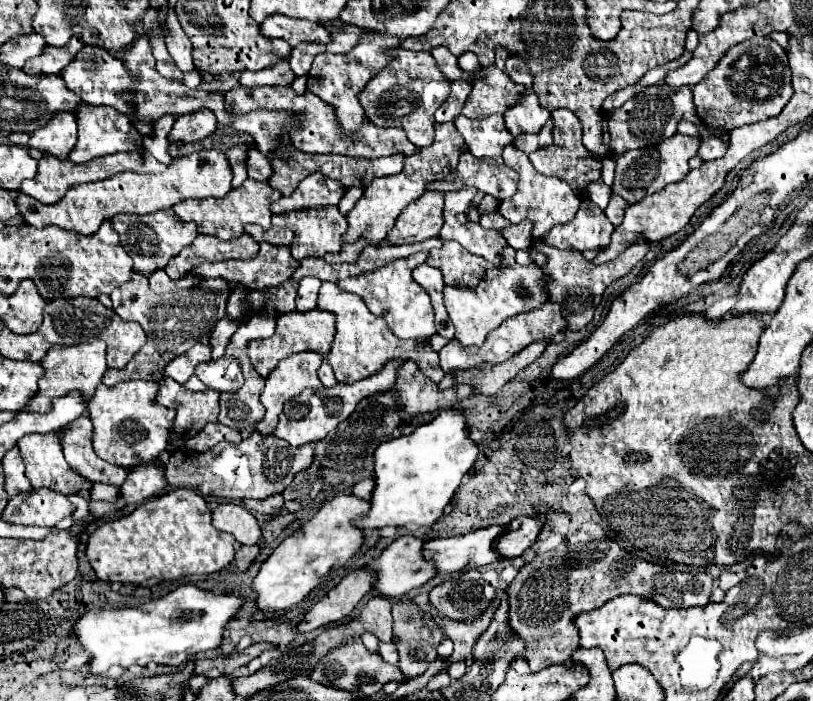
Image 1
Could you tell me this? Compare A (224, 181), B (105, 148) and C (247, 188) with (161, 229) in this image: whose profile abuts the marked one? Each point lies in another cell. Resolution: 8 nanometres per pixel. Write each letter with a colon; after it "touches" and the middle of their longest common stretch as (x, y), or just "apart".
A: touches (138, 214)
B: apart
C: touches (185, 221)

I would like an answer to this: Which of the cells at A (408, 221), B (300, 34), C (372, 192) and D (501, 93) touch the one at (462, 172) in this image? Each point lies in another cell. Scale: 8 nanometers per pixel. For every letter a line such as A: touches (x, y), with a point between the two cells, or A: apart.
A: touches (435, 190)
B: apart
C: touches (449, 173)
D: apart

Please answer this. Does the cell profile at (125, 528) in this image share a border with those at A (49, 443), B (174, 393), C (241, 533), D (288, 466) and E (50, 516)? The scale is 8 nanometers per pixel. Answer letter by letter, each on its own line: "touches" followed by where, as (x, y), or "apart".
A: apart
B: apart
C: touches (219, 529)
D: touches (188, 487)
E: apart

